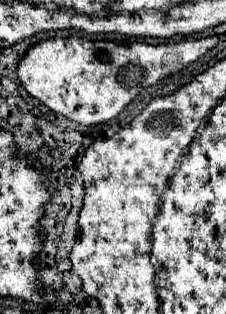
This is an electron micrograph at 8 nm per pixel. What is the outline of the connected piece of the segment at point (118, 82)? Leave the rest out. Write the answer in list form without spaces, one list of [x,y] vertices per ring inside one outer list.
[[[83,37],[45,39],[35,43],[17,65],[17,77],[25,91],[79,125],[99,125],[115,119],[143,87],[181,71],[179,63],[193,63],[209,49],[207,39],[187,39],[181,43],[113,43],[87,41]]]

